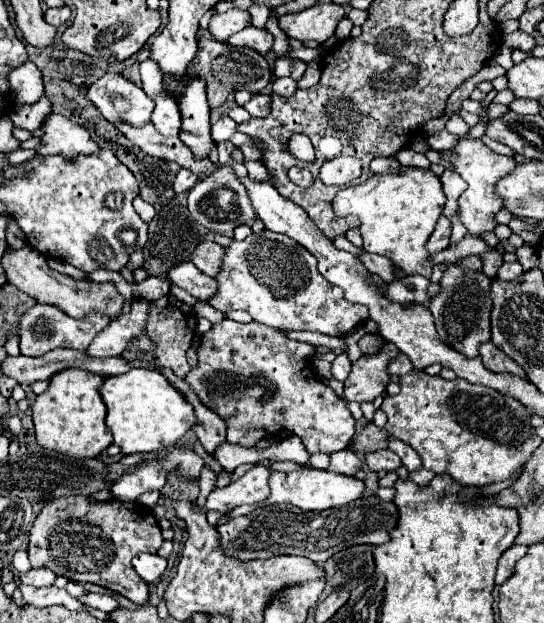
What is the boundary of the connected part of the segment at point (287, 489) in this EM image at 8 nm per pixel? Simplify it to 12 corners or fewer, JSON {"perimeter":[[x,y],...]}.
{"perimeter":[[324,469],[272,471],[270,497],[228,517],[290,503],[324,511],[360,499],[364,483]]}

